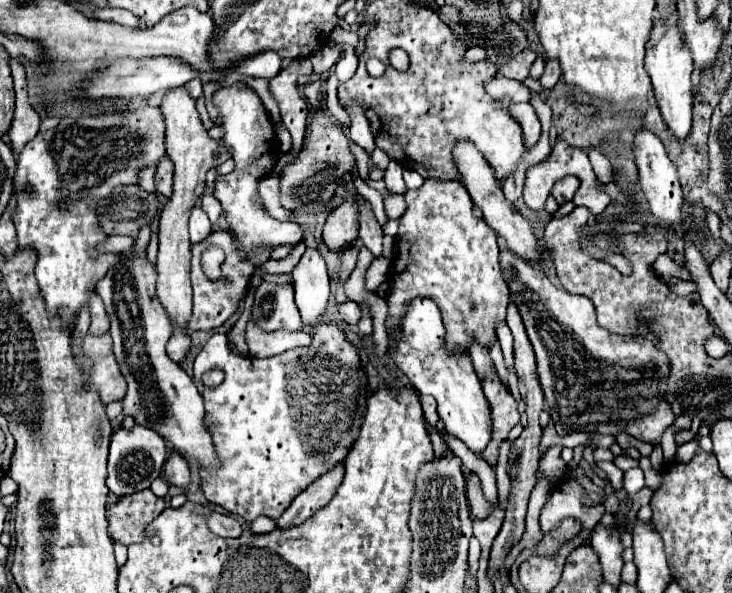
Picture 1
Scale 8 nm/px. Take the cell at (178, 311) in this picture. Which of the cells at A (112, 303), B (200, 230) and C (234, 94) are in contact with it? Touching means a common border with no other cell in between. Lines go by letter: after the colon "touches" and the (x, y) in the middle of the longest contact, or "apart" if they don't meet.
A: touches (167, 314)
B: touches (188, 223)
C: touches (227, 148)

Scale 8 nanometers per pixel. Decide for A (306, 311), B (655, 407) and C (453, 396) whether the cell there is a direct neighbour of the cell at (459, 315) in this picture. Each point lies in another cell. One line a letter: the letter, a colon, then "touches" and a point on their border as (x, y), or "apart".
A: apart
B: touches (502, 275)
C: touches (441, 318)

